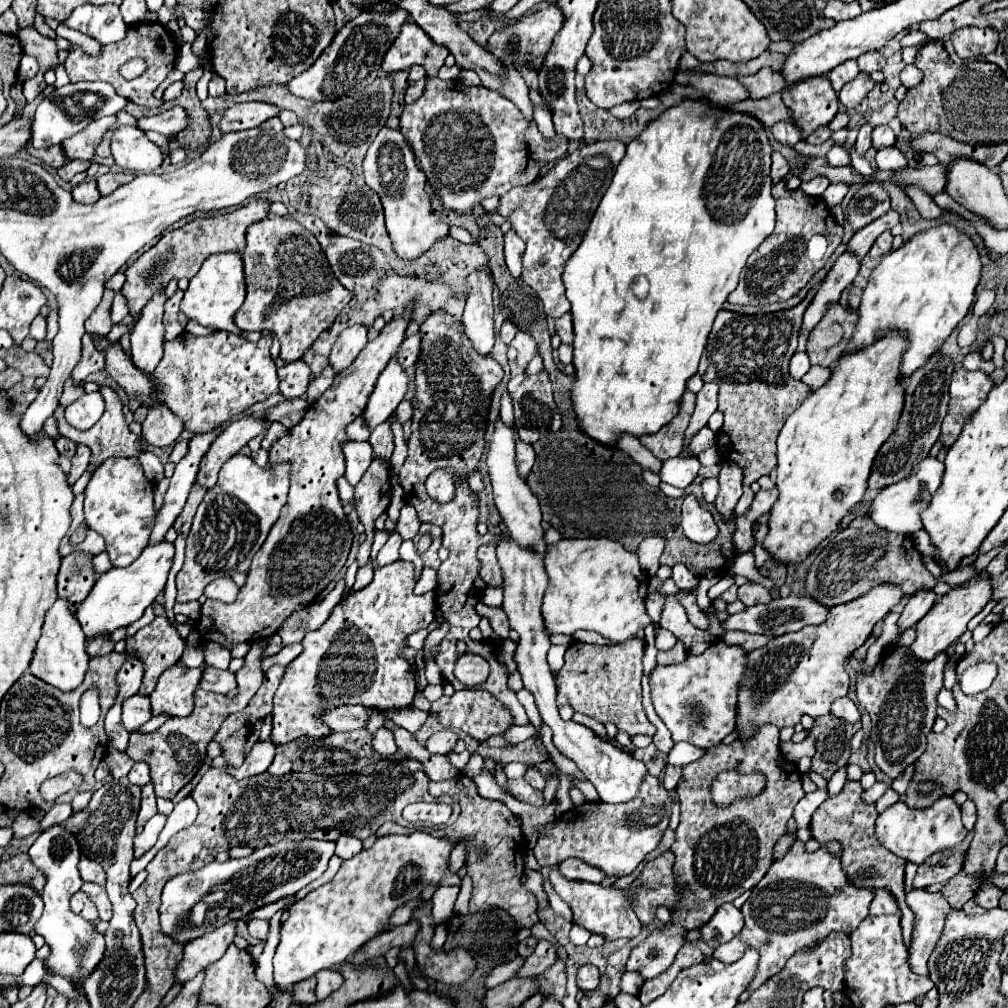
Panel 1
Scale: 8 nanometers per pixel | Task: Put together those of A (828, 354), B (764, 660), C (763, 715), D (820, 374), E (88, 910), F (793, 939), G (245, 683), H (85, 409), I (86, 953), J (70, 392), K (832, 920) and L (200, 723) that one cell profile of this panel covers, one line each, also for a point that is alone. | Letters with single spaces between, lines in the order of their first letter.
A
B C
D
E
F K
G L
H
I
J

